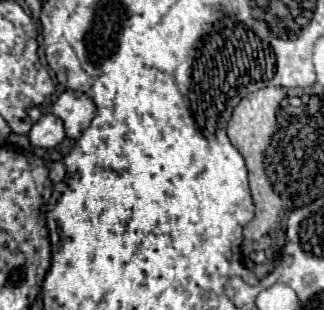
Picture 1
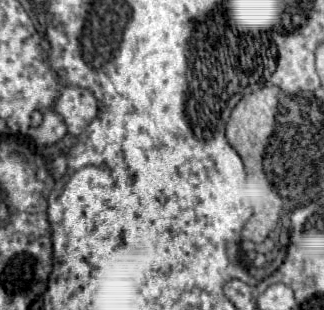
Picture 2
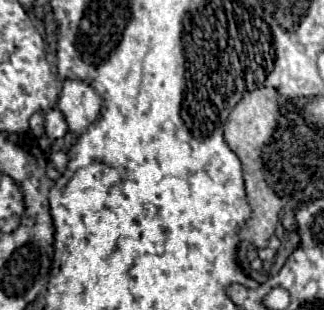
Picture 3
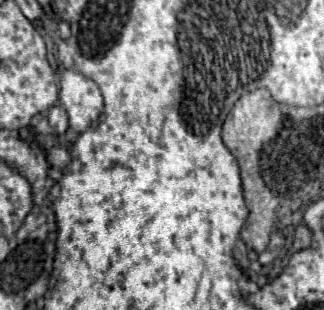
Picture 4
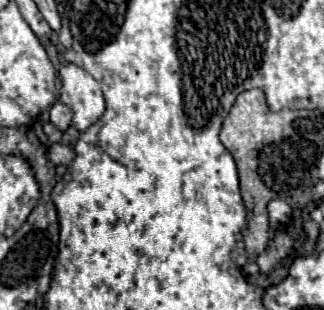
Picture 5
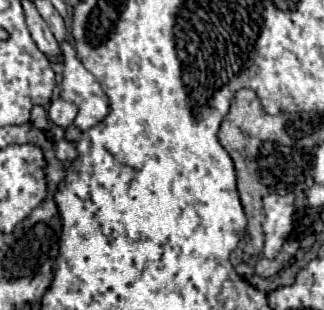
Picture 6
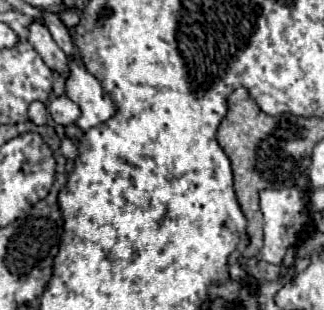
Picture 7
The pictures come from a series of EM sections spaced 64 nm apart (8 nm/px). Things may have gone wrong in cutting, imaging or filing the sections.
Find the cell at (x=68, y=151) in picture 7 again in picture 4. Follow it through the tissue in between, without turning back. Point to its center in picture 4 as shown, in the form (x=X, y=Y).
(x=58, y=157)

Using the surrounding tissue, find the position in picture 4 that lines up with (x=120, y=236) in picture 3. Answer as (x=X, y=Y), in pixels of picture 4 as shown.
(x=120, y=236)

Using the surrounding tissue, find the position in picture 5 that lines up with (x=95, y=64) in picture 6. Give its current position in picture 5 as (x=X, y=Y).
(x=95, y=64)

